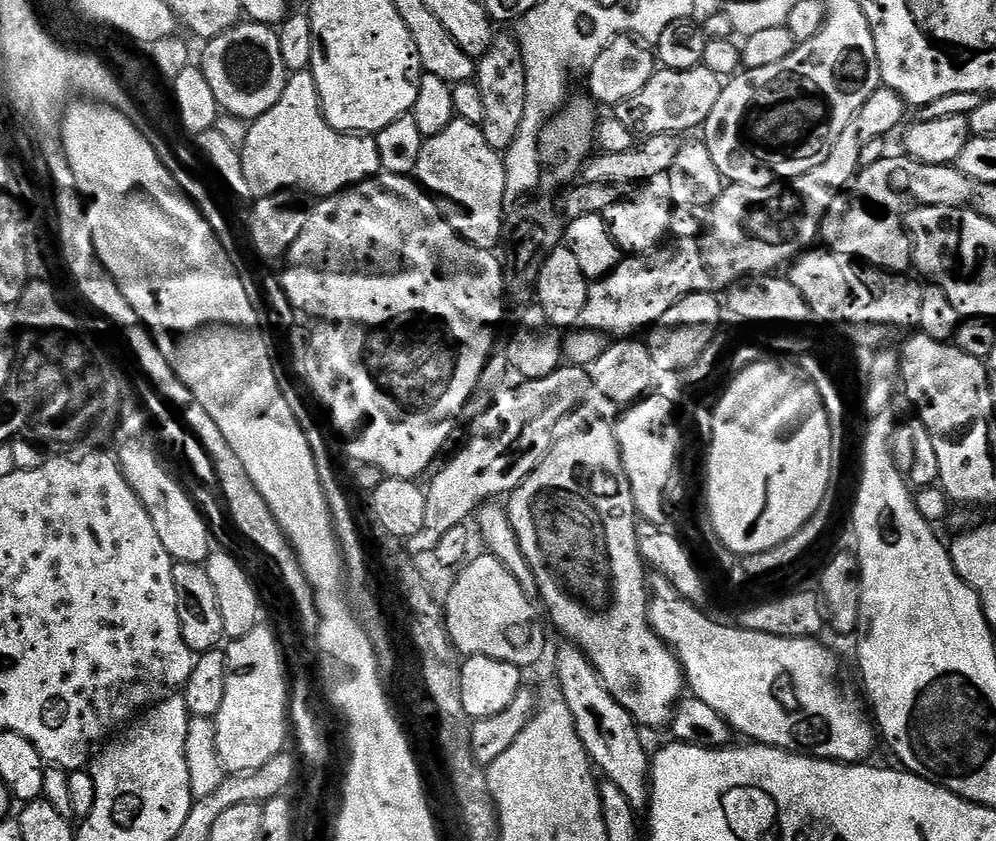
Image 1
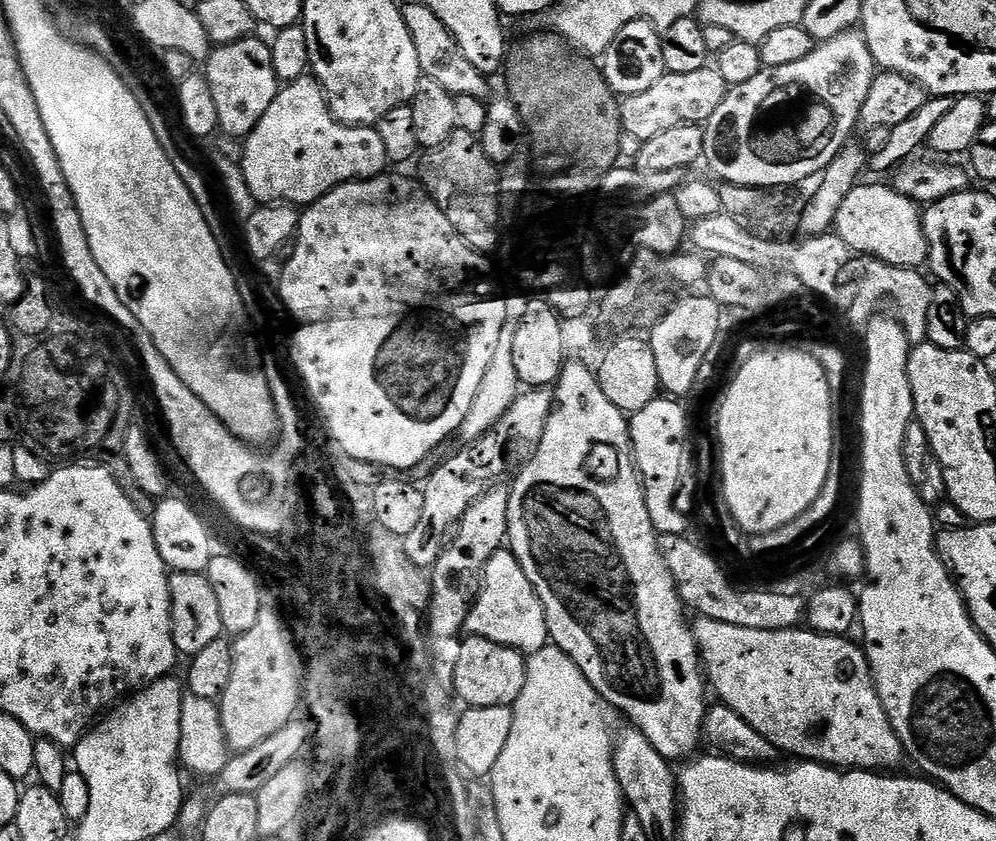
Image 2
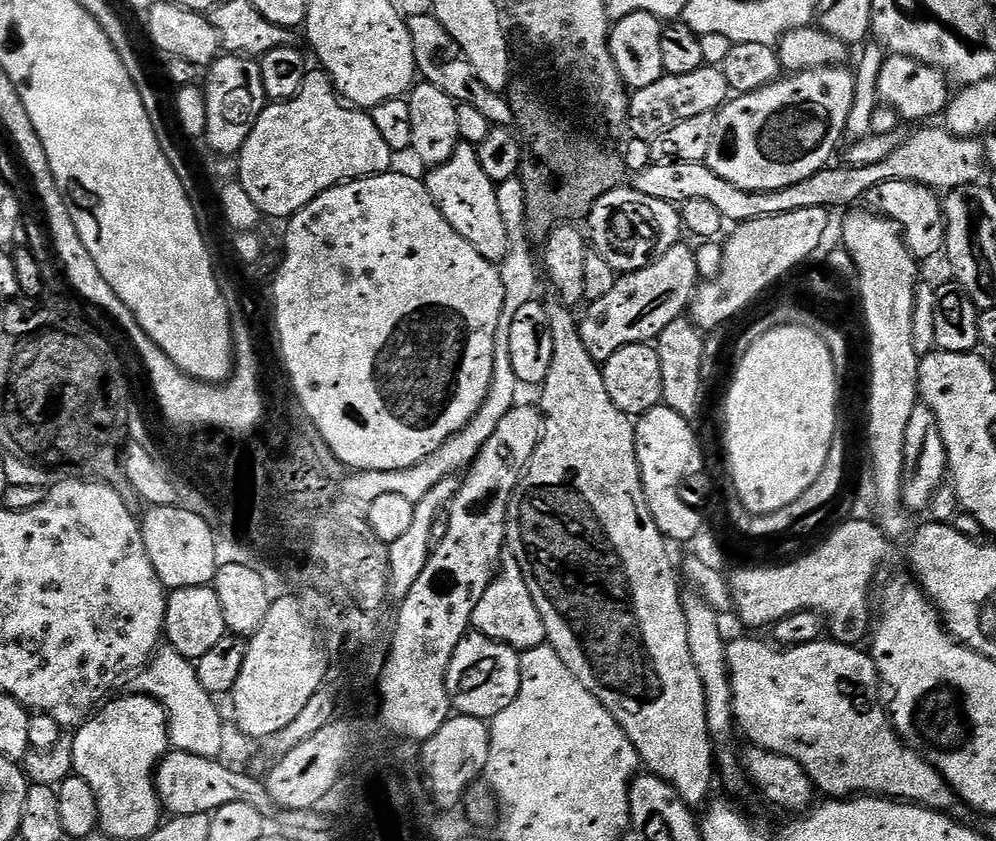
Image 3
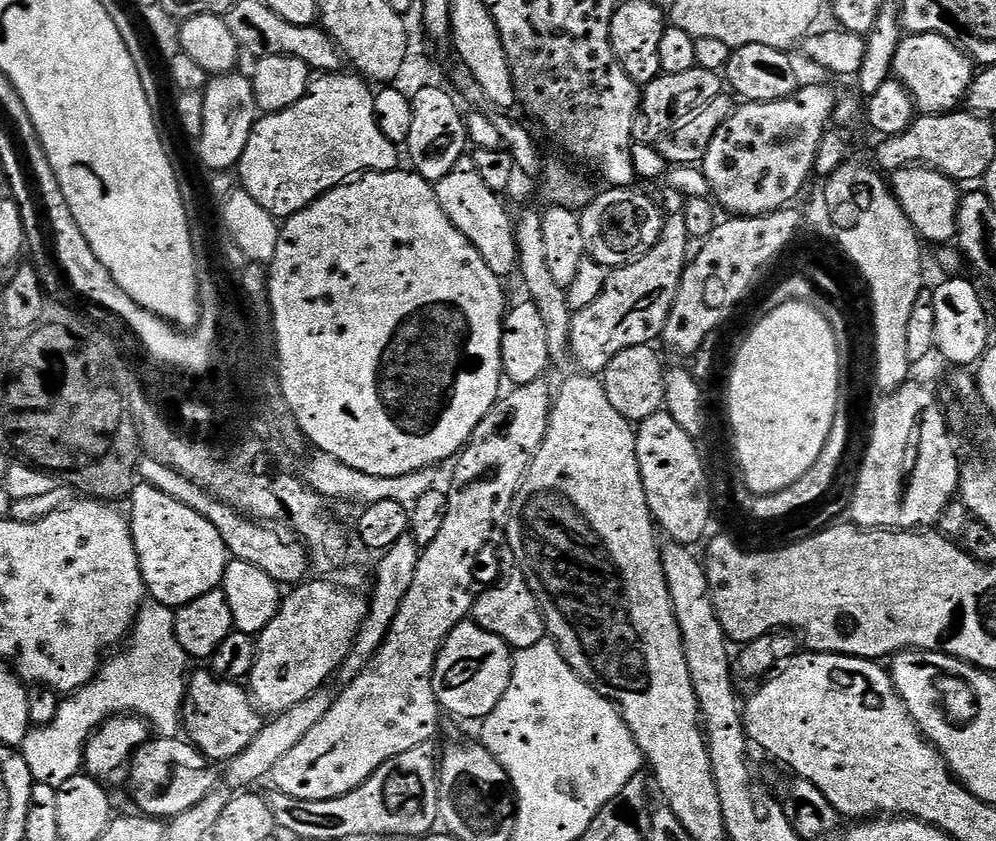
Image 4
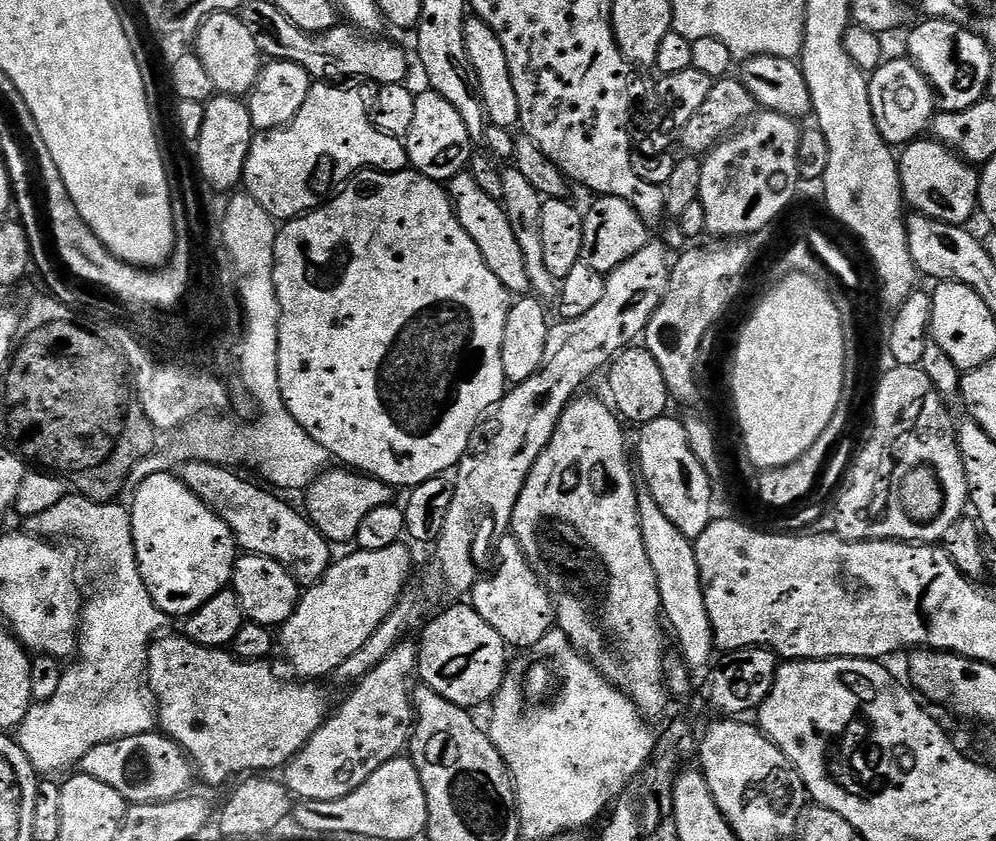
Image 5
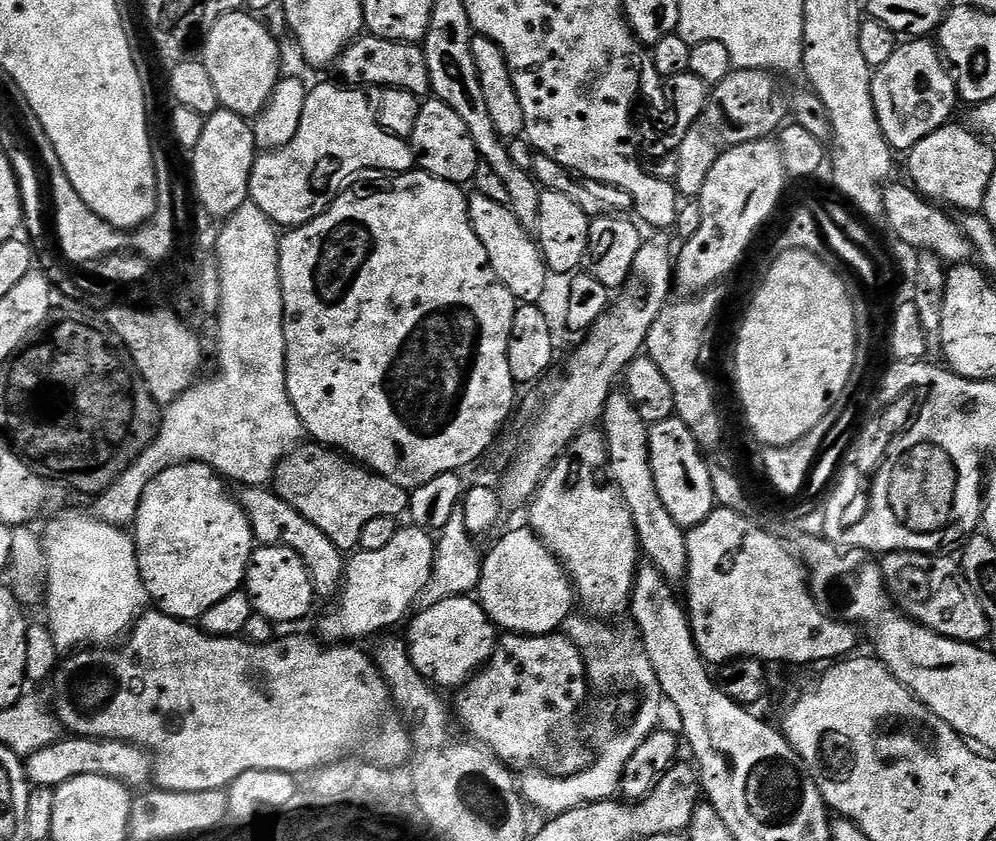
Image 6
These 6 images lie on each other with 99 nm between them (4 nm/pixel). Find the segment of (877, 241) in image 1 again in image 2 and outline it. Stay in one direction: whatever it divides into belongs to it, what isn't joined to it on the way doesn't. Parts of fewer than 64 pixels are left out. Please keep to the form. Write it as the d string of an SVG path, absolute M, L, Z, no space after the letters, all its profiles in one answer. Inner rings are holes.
M857 183L856 187L850 190L850 194L846 194L836 215L835 235L840 236L842 242L846 242L846 246L850 246L856 252L862 252L865 256L873 256L874 259L886 262L895 268L923 269L928 264L928 243L924 237L924 217L921 205L898 194L887 183L864 183Z

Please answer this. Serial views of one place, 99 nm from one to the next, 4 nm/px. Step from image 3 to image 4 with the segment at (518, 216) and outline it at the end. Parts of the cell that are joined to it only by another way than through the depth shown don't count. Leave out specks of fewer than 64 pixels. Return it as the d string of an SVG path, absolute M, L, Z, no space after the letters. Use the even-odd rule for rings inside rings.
M317 451L315 455L316 457L312 456L307 461L308 469L304 474L302 473L302 476L313 492L317 492L319 496L323 496L329 502L335 502L340 498L357 500L360 506L367 506L374 502L398 502L405 506L411 506L417 504L431 488L437 487L438 484L435 467L423 468L410 474L398 474L394 478L382 478L381 476L362 474L362 470L354 470L354 466L346 466L342 462L338 462L338 458L325 452Z

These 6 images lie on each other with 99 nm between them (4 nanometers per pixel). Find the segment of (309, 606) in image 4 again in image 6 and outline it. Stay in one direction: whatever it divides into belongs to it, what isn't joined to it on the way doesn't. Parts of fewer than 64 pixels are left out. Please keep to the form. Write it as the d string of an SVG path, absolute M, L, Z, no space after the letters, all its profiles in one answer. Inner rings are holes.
M407 527L397 530L394 538L382 546L382 550L360 550L347 561L346 575L334 600L336 609L332 616L324 616L320 620L318 636L321 641L332 646L360 642L356 640L364 640L375 632L387 633L394 629L395 624L405 623L430 582L436 557L436 540L423 528Z

